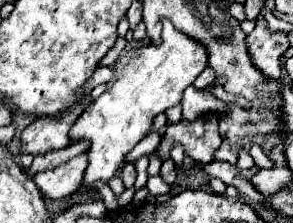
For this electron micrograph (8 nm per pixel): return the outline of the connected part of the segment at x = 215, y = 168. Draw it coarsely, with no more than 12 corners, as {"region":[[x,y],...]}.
{"region":[[215,161],[205,167],[209,177],[217,177],[237,187],[241,195],[261,203],[261,195],[247,181],[257,167],[241,171],[237,165]]}

